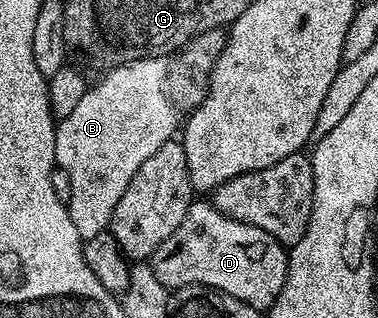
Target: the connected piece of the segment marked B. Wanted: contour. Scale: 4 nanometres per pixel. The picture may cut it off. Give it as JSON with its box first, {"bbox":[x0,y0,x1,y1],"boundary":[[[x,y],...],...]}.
{"bbox":[54,57,180,241],"boundary":[[[158,57],[141,59],[105,72],[99,78],[102,80],[80,97],[76,109],[72,109],[68,117],[57,120],[54,161],[57,170],[66,174],[66,183],[70,186],[66,208],[72,217],[72,225],[76,225],[76,233],[80,233],[83,241],[108,230],[112,213],[116,213],[116,204],[120,197],[124,197],[124,189],[128,189],[132,177],[136,177],[136,169],[140,169],[140,165],[148,161],[160,145],[171,142],[179,130],[180,111],[168,94],[168,67],[162,63],[165,62]]]}

